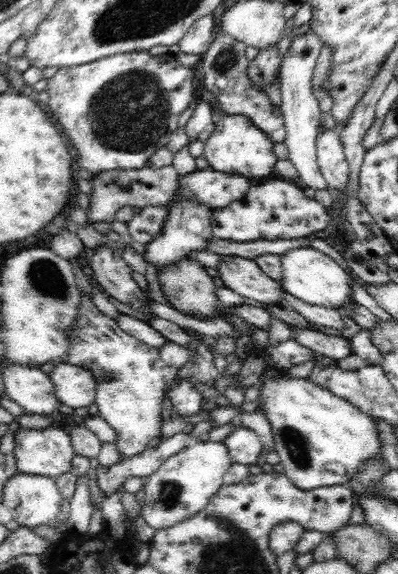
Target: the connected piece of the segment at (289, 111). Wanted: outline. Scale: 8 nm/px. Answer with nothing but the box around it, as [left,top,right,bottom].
[279,31,326,190]

